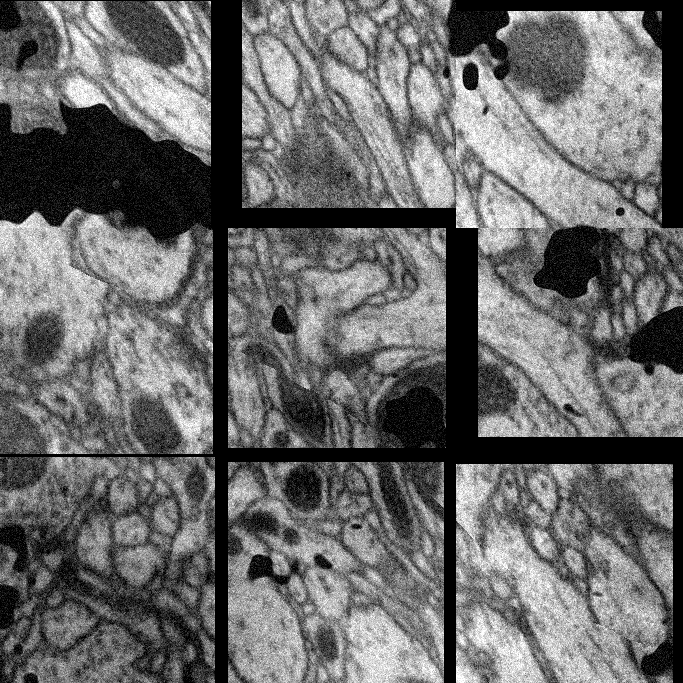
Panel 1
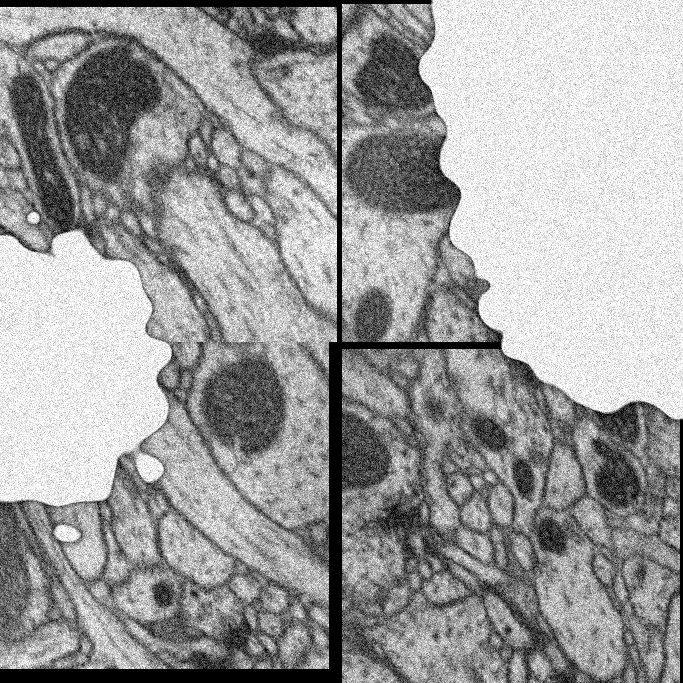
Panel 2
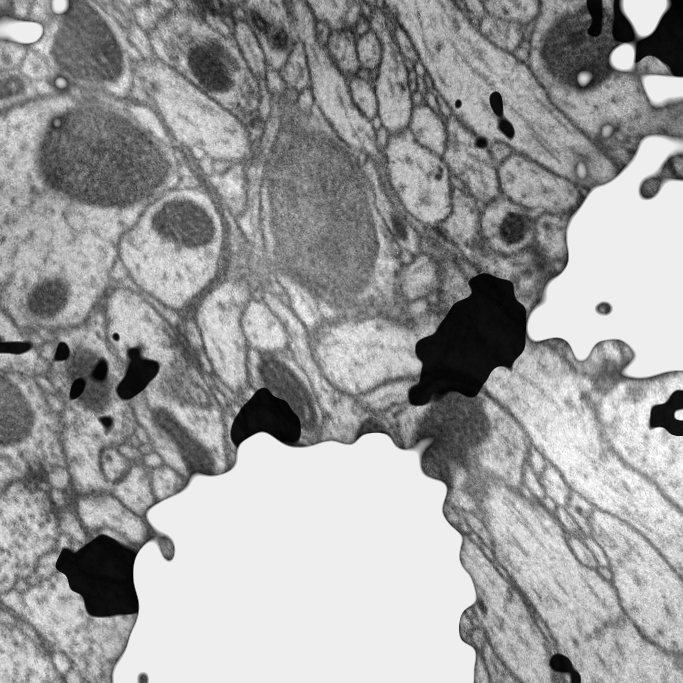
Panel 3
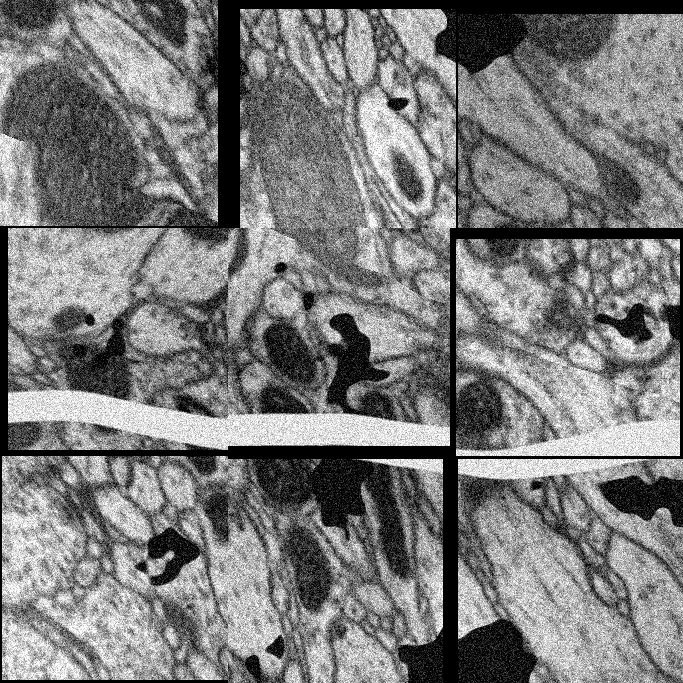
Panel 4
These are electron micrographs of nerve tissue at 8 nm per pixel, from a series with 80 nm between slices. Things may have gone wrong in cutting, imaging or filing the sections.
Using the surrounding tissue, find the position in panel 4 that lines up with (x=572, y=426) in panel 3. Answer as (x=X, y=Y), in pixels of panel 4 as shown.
(x=598, y=421)

